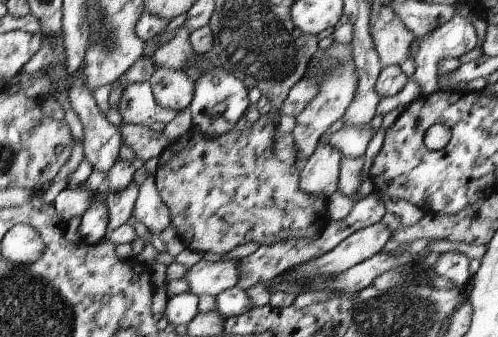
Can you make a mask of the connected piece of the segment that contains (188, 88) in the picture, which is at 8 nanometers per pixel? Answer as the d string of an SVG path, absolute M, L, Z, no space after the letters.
M157 68L151 74L149 82L151 82L153 98L157 100L157 104L161 108L179 112L179 110L187 108L191 104L191 100L193 100L195 82L189 82L185 72Z

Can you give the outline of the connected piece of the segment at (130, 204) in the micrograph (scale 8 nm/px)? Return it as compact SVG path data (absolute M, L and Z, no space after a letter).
M131 182L123 192L119 194L111 194L107 192L107 230L115 230L119 226L123 226L127 222L127 218L133 214L135 208L135 200L139 196L139 186L135 186L135 182Z

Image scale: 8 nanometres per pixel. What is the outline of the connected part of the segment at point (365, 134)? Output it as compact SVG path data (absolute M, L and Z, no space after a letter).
M357 126L357 128L341 128L337 132L325 132L319 138L319 144L327 142L331 148L337 148L343 156L359 158L365 154L367 142L375 136L375 132L367 126Z

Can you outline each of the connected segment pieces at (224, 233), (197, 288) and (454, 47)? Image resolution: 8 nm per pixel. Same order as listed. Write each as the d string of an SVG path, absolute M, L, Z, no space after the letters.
M261 104L261 116L249 124L239 120L233 130L221 136L207 138L201 132L185 132L159 154L159 164L153 174L159 198L169 208L171 228L177 232L179 240L187 250L203 254L229 254L231 250L245 246L249 242L263 246L287 238L309 238L319 234L327 222L327 198L315 198L299 188L299 168L295 164L285 164L273 156L273 134L275 122L271 114L265 112Z
M239 258L237 260L217 260L217 262L199 260L195 266L189 268L185 278L181 278L181 280L187 280L191 294L197 294L199 298L201 296L213 296L215 298L217 294L237 286L237 282L239 282Z
M457 12L449 22L423 36L419 40L417 56L413 58L415 72L409 76L409 80L417 82L419 96L429 96L439 90L439 76L435 74L439 58L461 58L471 52L475 44L477 40L471 22L461 18Z

